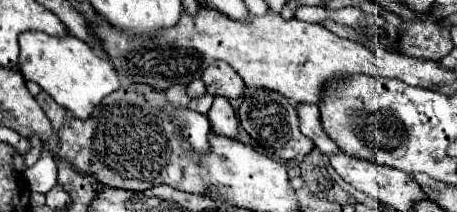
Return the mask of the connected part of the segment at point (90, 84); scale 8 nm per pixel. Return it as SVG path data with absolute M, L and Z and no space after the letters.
M40 31L22 33L20 71L26 79L36 81L42 89L46 89L58 105L70 109L78 119L88 119L94 107L98 107L98 103L102 103L106 95L122 87L112 63L104 57L98 57L96 51L90 51L86 43L78 43L78 39L74 39L72 35L50 37Z

